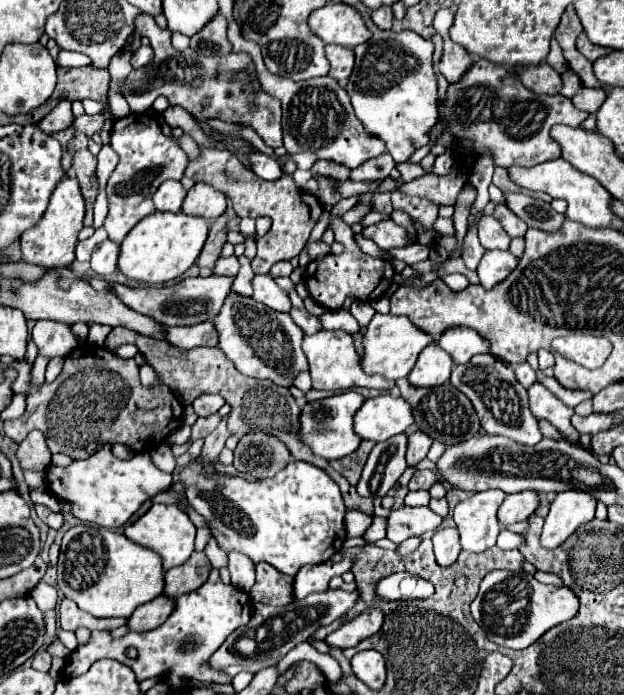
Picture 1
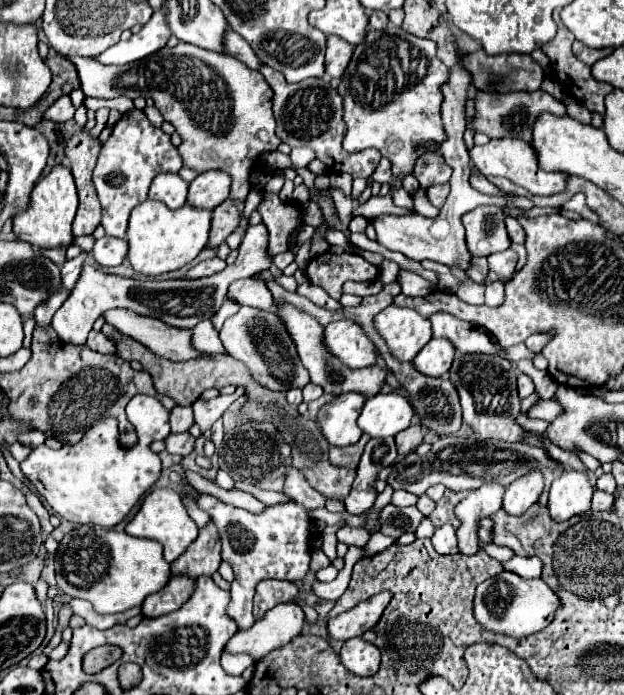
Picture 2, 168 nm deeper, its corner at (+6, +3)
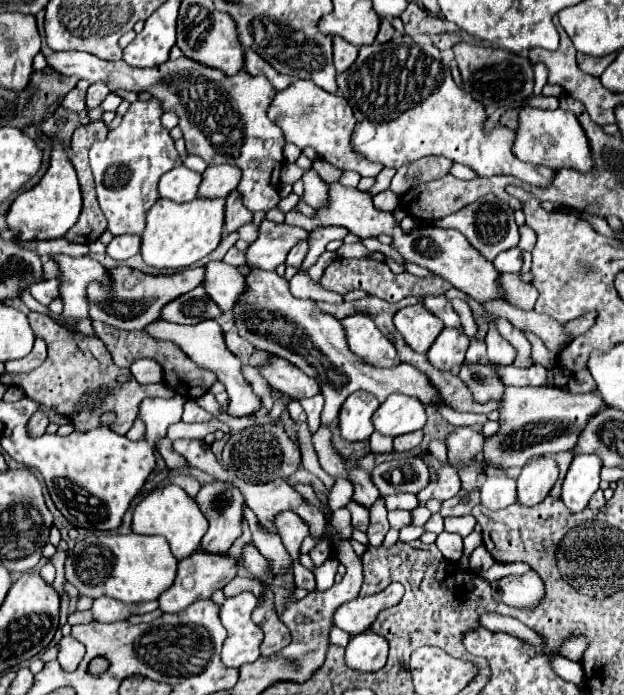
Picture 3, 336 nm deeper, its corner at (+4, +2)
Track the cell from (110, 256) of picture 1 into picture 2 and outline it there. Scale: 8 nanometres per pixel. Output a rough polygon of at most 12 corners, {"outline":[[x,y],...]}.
{"outline":[[112,236],[96,240],[92,256],[100,266],[118,266],[128,242]]}

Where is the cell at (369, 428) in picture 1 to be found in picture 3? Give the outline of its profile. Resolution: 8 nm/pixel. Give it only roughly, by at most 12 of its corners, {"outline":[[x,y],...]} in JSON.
{"outline":[[392,393],[372,415],[374,429],[398,437],[424,427],[420,399]]}

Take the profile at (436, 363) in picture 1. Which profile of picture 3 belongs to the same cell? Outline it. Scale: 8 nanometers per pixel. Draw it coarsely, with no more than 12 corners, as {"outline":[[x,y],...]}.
{"outline":[[444,329],[426,355],[450,371],[464,363],[470,339],[462,329]]}

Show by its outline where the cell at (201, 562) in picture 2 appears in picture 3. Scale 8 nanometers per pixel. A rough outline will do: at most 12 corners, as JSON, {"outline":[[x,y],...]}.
{"outline":[[214,481],[196,503],[210,523],[200,551],[226,555],[242,533],[242,493]]}

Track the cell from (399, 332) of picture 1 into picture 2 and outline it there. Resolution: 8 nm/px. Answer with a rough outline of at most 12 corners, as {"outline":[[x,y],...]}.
{"outline":[[388,306],[374,324],[398,360],[432,340],[430,320]]}

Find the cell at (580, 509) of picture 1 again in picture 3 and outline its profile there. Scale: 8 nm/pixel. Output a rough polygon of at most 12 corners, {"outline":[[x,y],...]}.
{"outline":[[576,455],[560,499],[572,513],[588,507],[598,489],[602,463]]}

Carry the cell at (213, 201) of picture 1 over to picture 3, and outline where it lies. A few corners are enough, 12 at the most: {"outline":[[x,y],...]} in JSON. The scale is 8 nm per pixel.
{"outline":[[208,167],[198,195],[224,199],[240,183],[238,167]]}

